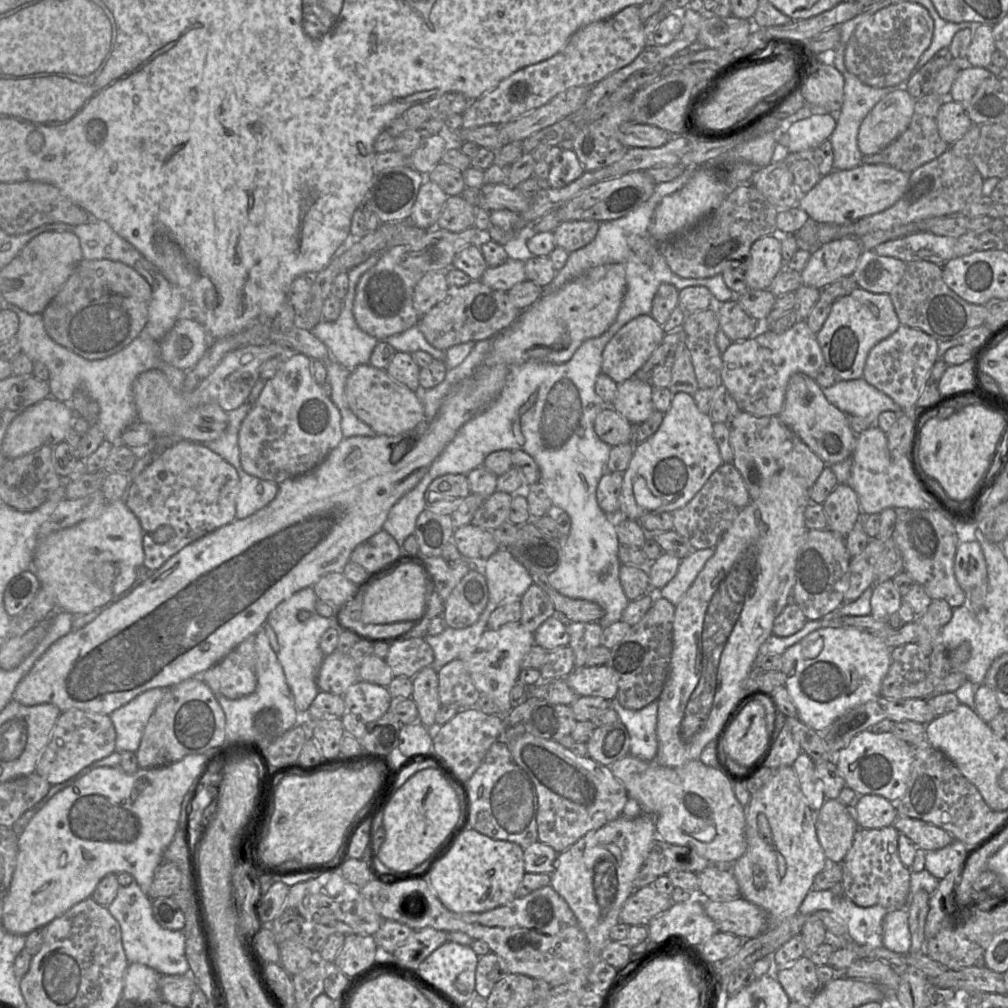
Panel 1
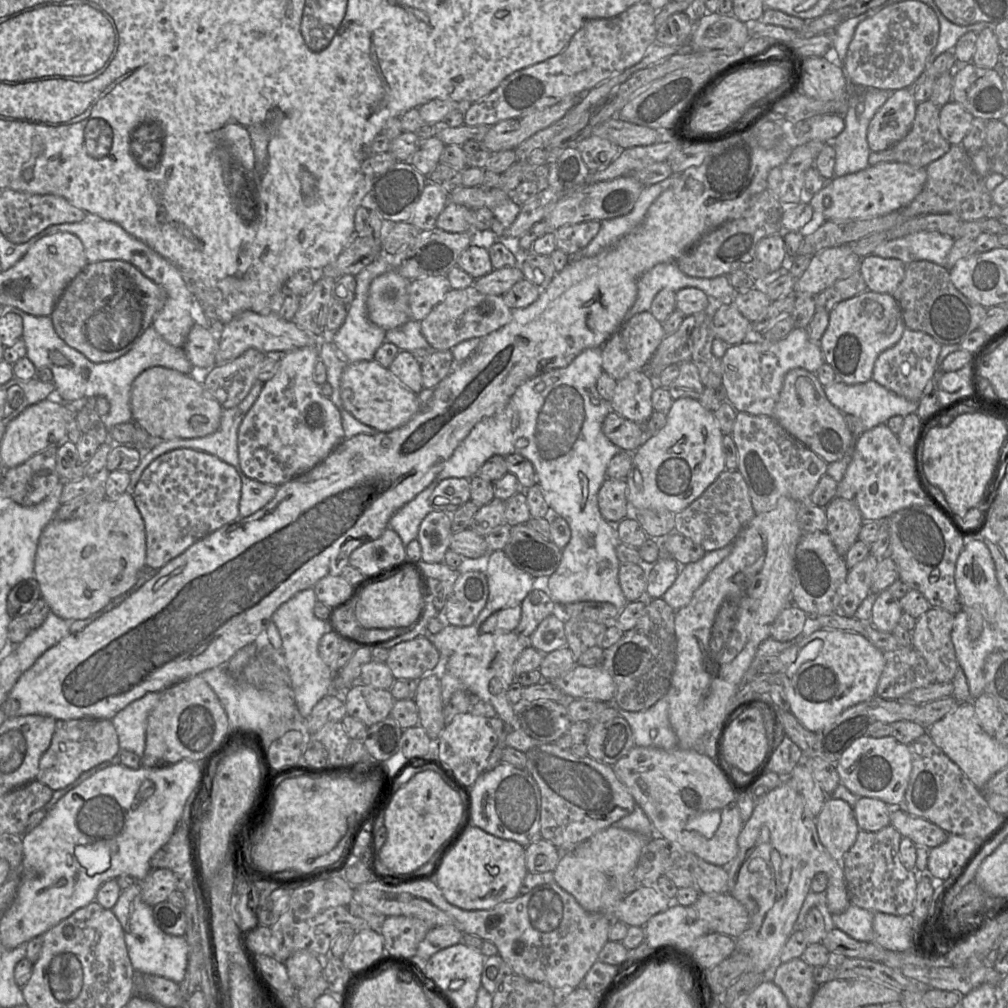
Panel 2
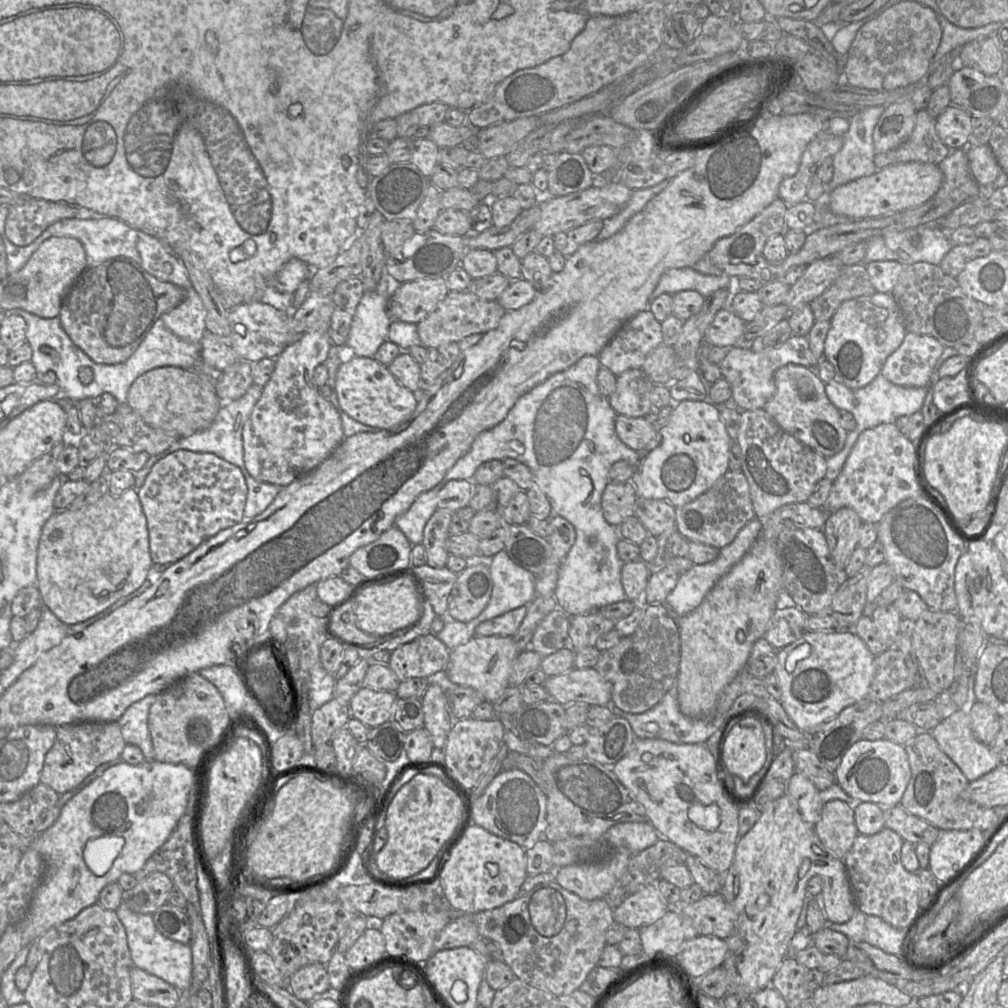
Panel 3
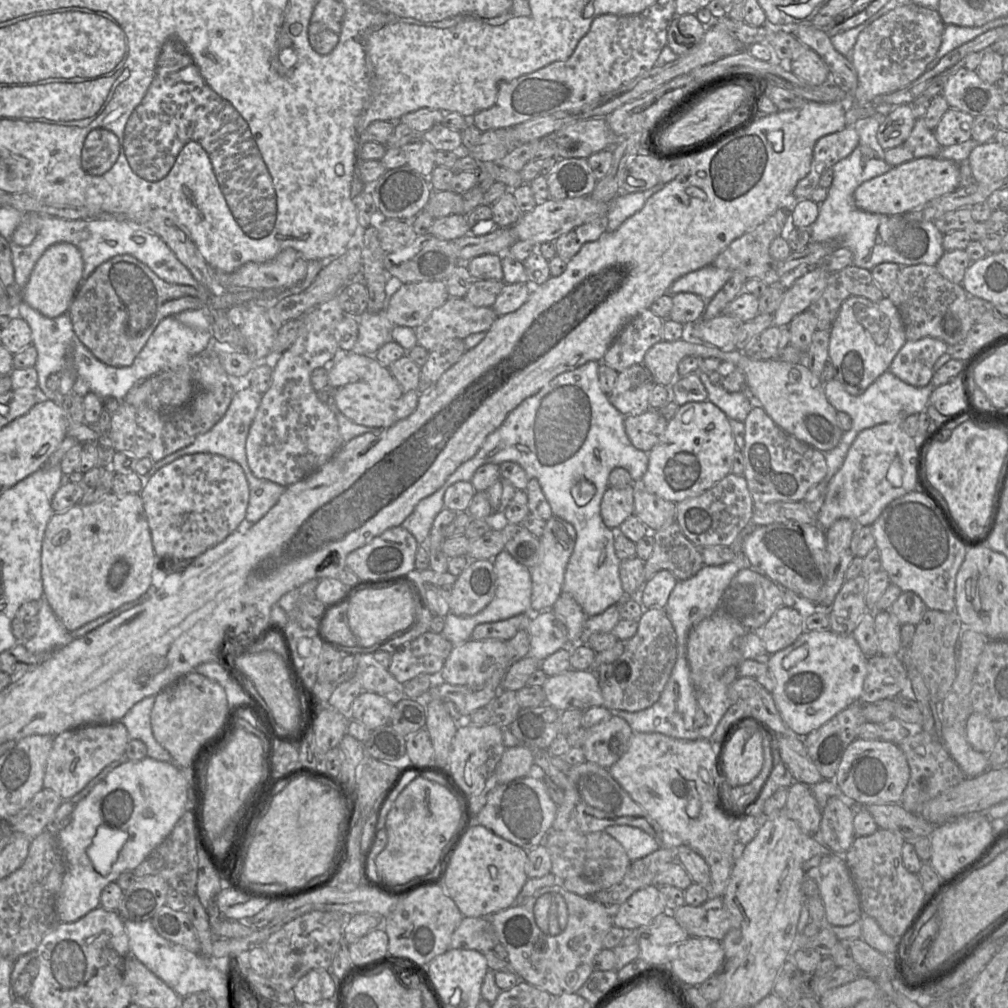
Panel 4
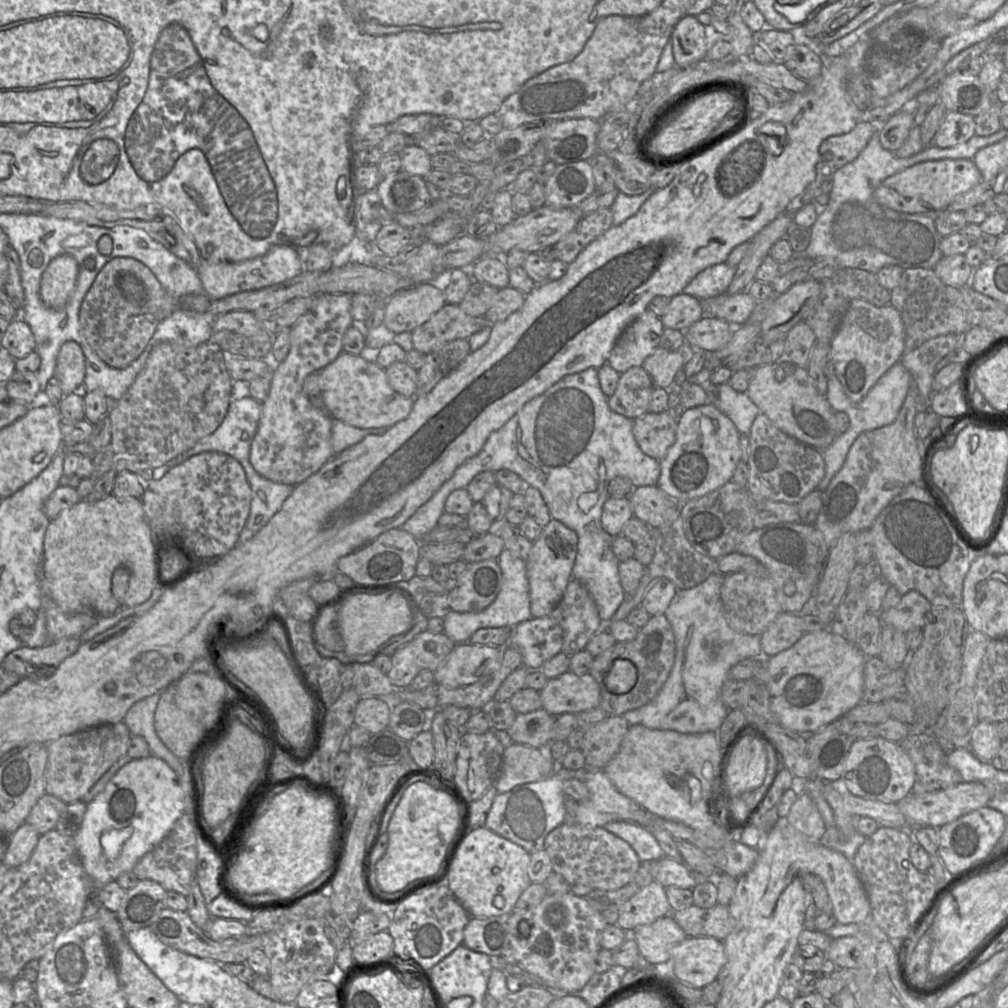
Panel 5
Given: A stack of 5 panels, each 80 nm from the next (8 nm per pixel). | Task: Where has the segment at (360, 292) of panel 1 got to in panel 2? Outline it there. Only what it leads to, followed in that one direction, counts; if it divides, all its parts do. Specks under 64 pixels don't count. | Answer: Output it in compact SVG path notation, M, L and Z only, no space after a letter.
M392 269L373 279L366 305L368 317L374 324L390 330L411 320L410 282Z

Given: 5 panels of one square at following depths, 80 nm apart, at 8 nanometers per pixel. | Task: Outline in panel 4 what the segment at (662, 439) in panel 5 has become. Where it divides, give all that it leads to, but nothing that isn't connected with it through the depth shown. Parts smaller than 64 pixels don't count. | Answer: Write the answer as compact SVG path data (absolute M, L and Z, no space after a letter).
M653 409L624 419L625 432L633 446L647 453L659 442L667 424L668 421Z

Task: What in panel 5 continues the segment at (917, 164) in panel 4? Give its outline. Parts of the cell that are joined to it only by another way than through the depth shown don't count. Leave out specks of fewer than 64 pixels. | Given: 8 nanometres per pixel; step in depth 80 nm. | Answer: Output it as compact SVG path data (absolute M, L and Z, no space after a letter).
M940 159L919 162L888 178L874 191L874 198L883 206L904 213L937 214L947 209L959 195L982 182L973 159Z

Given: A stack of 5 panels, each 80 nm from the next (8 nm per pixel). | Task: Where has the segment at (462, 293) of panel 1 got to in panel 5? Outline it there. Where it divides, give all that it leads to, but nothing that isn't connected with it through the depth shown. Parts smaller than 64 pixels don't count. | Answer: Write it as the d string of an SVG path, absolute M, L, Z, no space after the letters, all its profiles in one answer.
M446 303L428 321L415 328L412 333L414 349L423 354L431 353L456 339L468 339L472 334L489 325L485 316L473 317L466 314L459 304Z

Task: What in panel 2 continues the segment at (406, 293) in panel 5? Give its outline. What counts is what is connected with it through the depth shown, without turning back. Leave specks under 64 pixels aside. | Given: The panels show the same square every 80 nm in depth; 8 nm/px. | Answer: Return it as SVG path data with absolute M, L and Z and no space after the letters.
M427 276L412 280L408 287L411 319L423 320L450 289L446 276Z

